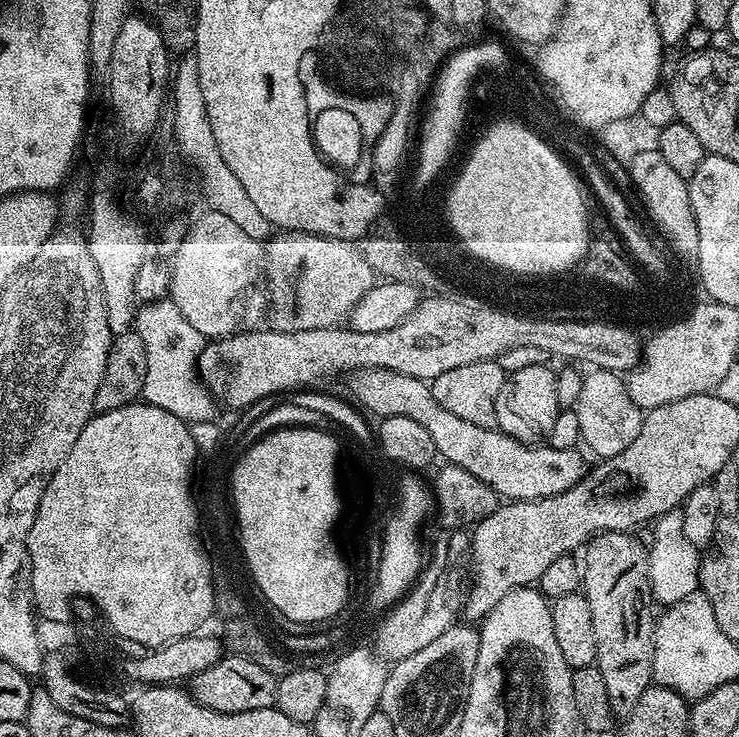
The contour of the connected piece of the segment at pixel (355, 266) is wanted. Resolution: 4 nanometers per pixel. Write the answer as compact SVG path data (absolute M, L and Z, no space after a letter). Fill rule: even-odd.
M288 232L276 234L266 244L266 324L274 332L297 332L298 330L326 330L341 327L351 317L354 306L374 287L378 276L370 266L367 255L361 249L356 249L355 243L347 240L329 240L327 236L309 236L306 232Z

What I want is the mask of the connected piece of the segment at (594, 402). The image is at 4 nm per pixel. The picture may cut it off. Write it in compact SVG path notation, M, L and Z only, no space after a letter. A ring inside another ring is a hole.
M607 368L595 369L591 379L588 379L588 384L581 388L574 410L578 414L578 423L582 425L581 441L585 445L588 443L589 453L597 452L597 457L600 458L614 456L626 450L634 438L638 437L645 415L632 401L627 383Z

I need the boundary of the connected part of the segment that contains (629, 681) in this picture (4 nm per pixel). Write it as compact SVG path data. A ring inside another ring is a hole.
M631 531L600 532L582 552L582 591L590 602L590 618L594 618L595 665L606 681L606 694L616 718L629 716L638 706L638 698L654 683L652 663L658 616L652 613L649 549L632 536Z

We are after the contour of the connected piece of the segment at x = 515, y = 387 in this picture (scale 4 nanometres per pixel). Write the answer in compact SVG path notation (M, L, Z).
M547 363L522 366L522 370L507 373L502 390L498 390L496 427L523 444L545 443L554 426L554 418L558 418L562 410L555 392L557 373L548 367Z

